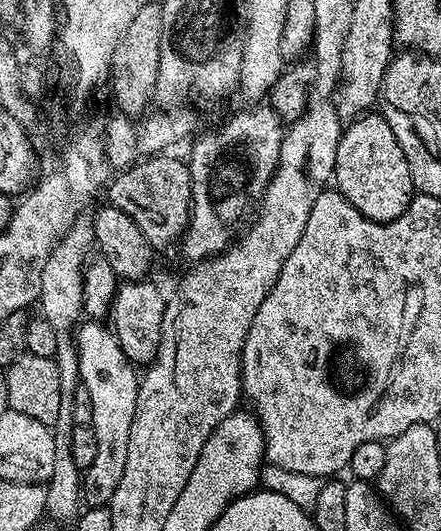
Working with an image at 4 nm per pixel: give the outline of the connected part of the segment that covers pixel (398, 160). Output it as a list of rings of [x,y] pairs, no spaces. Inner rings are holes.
[[[380,113],[359,115],[343,130],[336,149],[333,182],[338,192],[362,214],[377,223],[399,219],[416,194],[408,161],[392,125]]]

